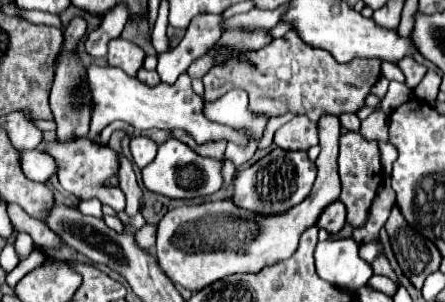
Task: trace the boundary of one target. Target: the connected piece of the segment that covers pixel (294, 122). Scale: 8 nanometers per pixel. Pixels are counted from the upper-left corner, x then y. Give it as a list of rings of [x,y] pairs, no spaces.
[[[297,115],[275,133],[273,143],[285,151],[307,151],[319,143],[317,123],[305,115]]]

